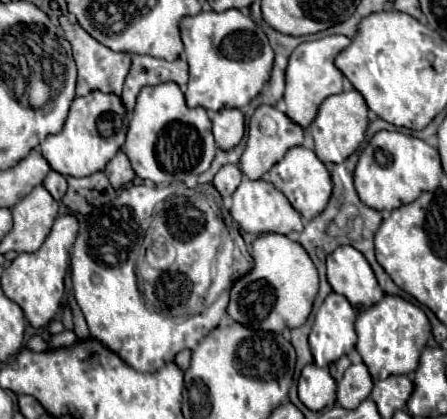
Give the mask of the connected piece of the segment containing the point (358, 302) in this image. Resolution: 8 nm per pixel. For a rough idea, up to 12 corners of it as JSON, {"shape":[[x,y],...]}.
{"shape":[[351,245],[327,257],[333,291],[353,307],[383,299],[371,265]]}

